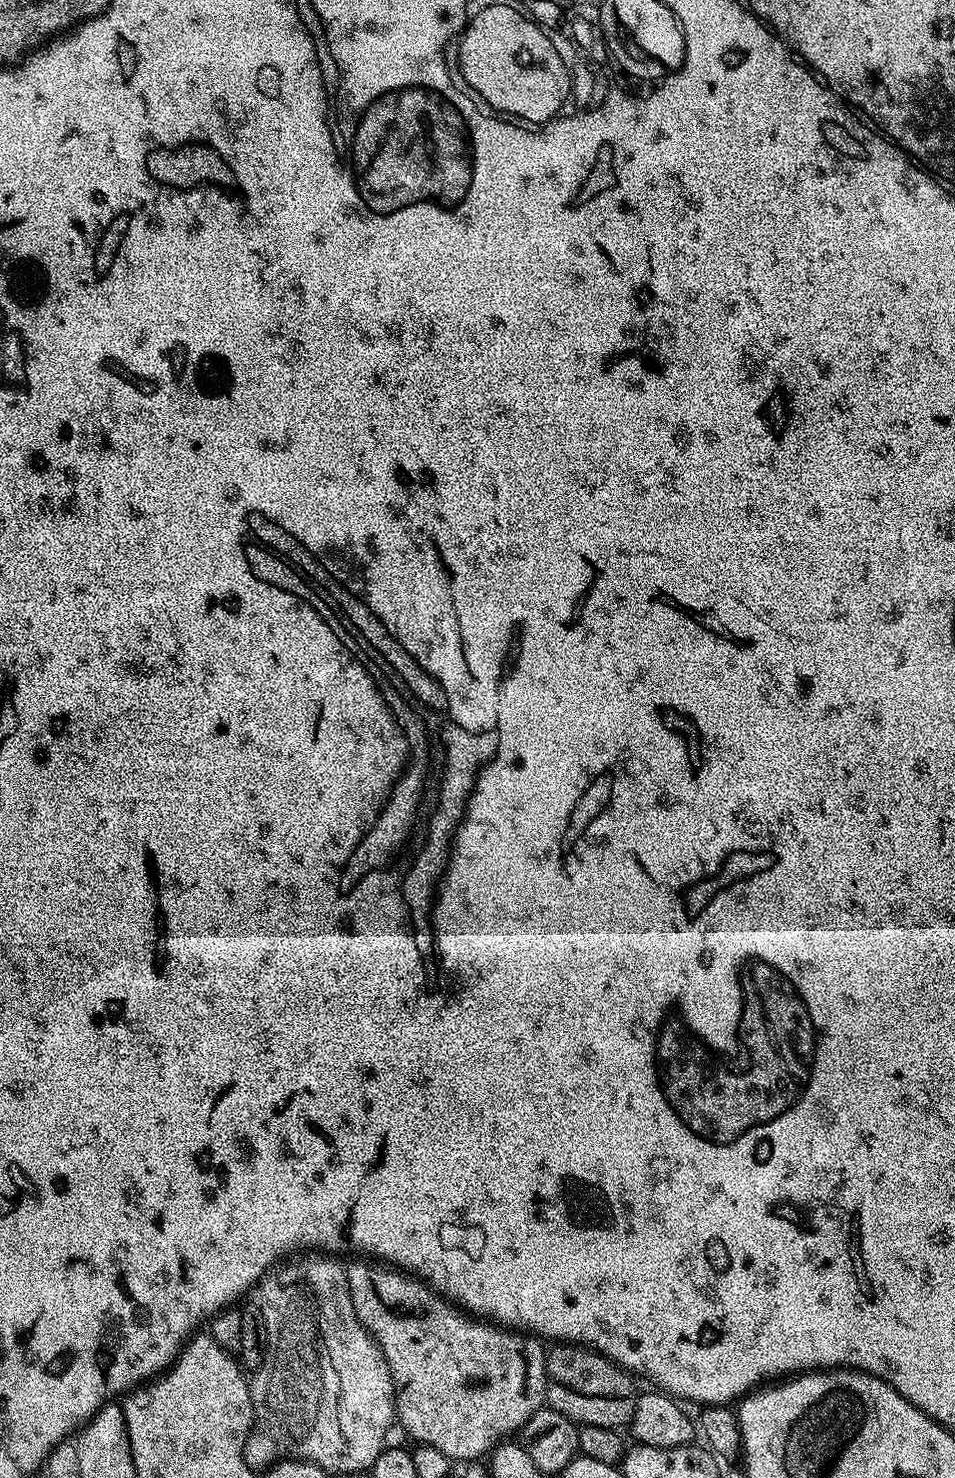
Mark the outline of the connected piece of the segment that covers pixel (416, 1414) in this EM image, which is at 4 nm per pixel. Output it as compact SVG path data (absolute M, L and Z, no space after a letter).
M364 1258L356 1259L360 1260L354 1261L352 1265L349 1263L346 1268L350 1286L350 1302L354 1306L354 1314L358 1318L358 1322L362 1322L362 1326L372 1333L372 1337L380 1345L380 1352L383 1354L385 1362L388 1363L388 1369L392 1375L392 1384L397 1389L394 1397L396 1401L395 1419L413 1436L416 1444L434 1446L434 1450L442 1450L442 1454L446 1454L448 1459L453 1462L476 1462L483 1457L480 1455L484 1451L485 1455L505 1438L511 1437L508 1436L511 1432L519 1433L530 1418L530 1414L545 1407L550 1383L546 1370L548 1358L545 1345L537 1337L527 1332L503 1327L495 1322L489 1322L484 1318L477 1318L449 1302L423 1280L403 1270L385 1266L380 1262L369 1262Z

